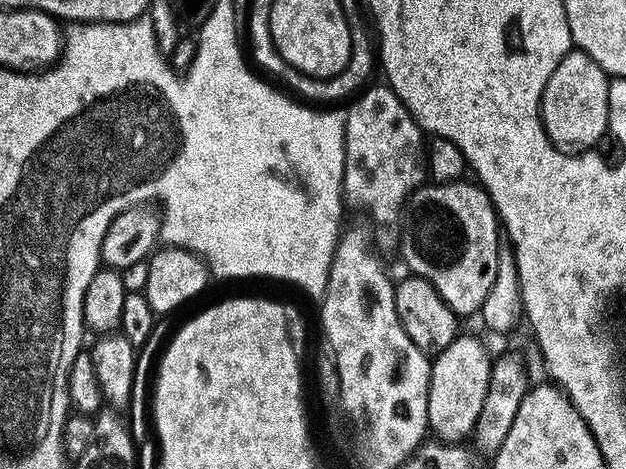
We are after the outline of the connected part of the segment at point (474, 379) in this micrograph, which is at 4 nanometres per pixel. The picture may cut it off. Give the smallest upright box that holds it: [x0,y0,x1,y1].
[428,333,492,444]

